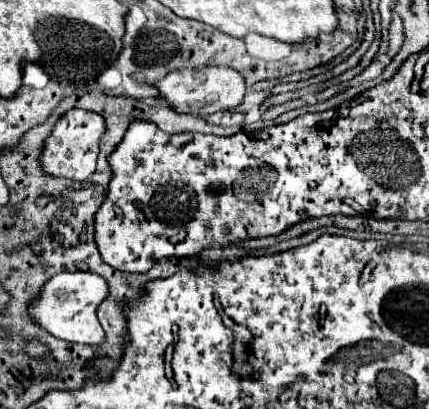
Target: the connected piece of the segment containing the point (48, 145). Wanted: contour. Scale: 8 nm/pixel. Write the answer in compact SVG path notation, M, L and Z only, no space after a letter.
M72 109L68 115L62 115L62 119L56 123L54 131L44 143L42 151L42 167L46 173L56 177L68 177L74 181L84 181L96 171L96 159L98 159L98 145L100 137L106 131L104 117L94 111L84 109Z

